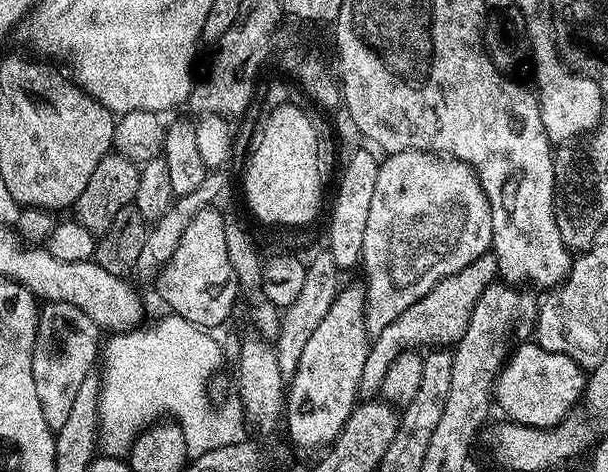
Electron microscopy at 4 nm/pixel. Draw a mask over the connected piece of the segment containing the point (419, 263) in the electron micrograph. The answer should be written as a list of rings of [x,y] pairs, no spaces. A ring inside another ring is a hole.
[[[412,149],[402,153],[390,153],[377,166],[377,178],[375,179],[375,191],[371,191],[371,207],[367,214],[367,228],[363,231],[363,251],[361,252],[360,268],[365,268],[365,281],[363,288],[365,291],[365,325],[370,331],[380,331],[387,327],[396,317],[403,315],[411,303],[423,299],[447,275],[455,275],[463,271],[479,255],[490,252],[493,243],[493,224],[491,223],[491,207],[487,203],[487,195],[479,183],[476,173],[471,166],[466,165],[463,161],[450,159],[445,155],[438,155],[432,151],[423,149]]]

